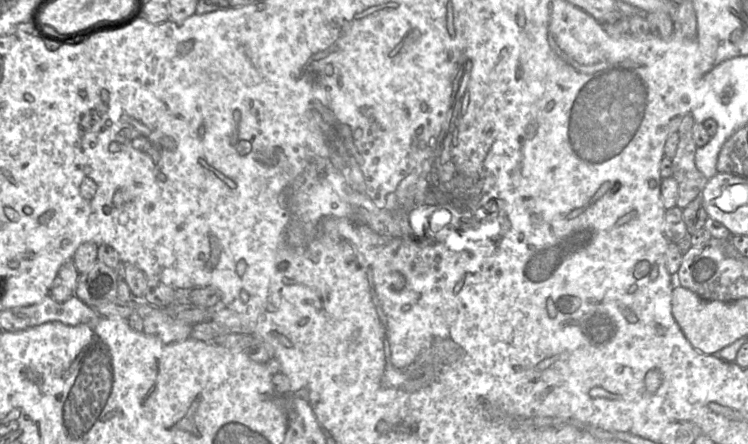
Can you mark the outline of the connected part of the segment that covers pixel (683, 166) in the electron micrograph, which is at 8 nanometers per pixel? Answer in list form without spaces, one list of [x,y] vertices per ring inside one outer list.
[[[687,113],[678,127],[679,142],[672,158],[671,177],[678,183],[677,206],[681,209],[702,193],[708,181],[695,165],[697,146],[693,139],[694,124],[693,115]]]

